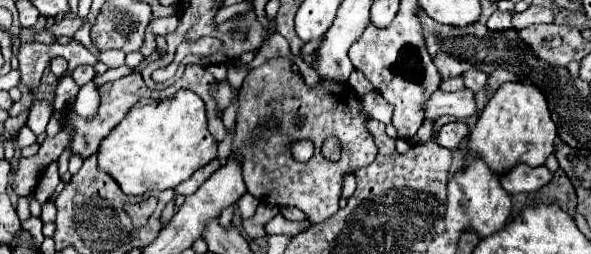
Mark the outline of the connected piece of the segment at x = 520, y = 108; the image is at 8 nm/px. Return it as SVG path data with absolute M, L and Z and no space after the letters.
M508 81L490 97L478 123L470 131L468 145L472 153L484 157L488 167L500 175L520 161L530 167L544 165L548 155L554 151L554 139L556 123L552 121L546 95L532 83Z

